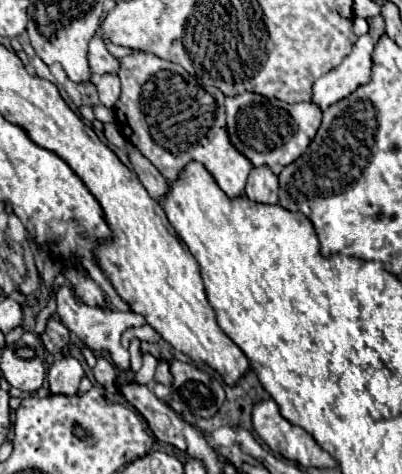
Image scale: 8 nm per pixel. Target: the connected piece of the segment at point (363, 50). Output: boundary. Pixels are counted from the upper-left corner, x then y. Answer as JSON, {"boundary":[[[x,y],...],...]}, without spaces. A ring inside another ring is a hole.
{"boundary":[[[369,34],[361,36],[353,44],[351,54],[335,70],[315,80],[311,102],[321,110],[325,110],[327,106],[347,98],[351,92],[357,90],[357,86],[367,84],[371,74],[373,46],[375,46],[375,40]]]}

